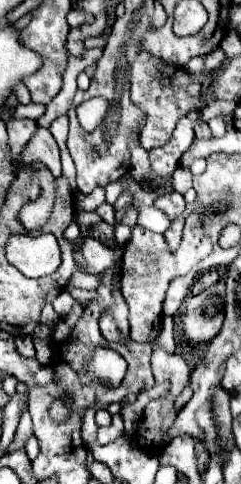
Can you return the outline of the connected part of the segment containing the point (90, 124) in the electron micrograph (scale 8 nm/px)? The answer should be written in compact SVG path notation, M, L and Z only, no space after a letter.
M100 97L80 103L76 107L76 117L78 117L78 123L82 125L82 129L88 133L94 131L104 121L108 107L110 107L110 103L106 99L100 99Z

